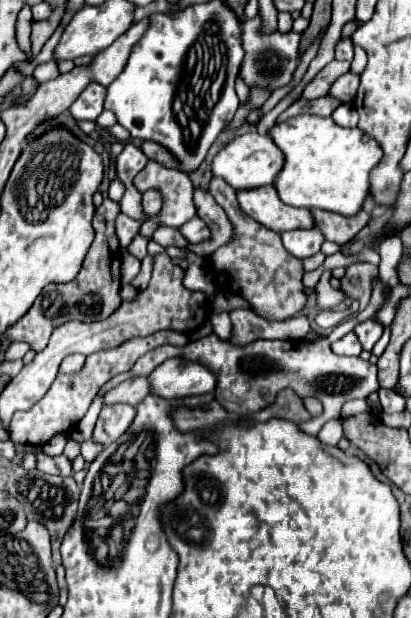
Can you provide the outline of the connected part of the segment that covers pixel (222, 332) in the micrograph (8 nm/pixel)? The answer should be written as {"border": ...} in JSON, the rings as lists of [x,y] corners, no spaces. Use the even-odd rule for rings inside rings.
{"border":[[[228,312],[214,314],[214,316],[212,316],[212,326],[214,326],[214,332],[216,332],[222,340],[228,340],[228,338],[230,338],[232,324],[230,324],[230,318],[228,318]]]}

